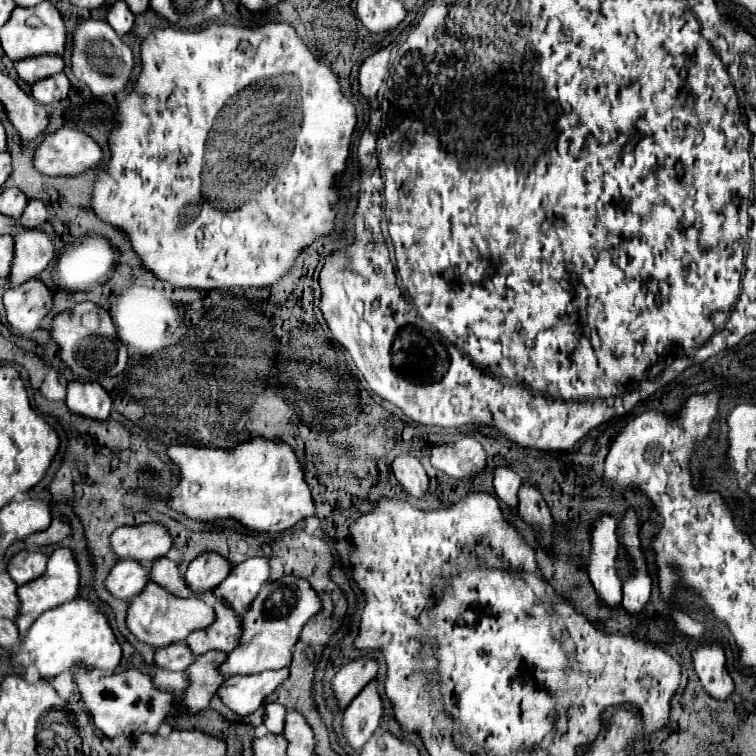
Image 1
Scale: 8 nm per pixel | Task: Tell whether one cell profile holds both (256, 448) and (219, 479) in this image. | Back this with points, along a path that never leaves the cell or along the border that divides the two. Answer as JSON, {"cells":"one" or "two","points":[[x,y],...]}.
{"cells":"one","points":[[244,473]]}

